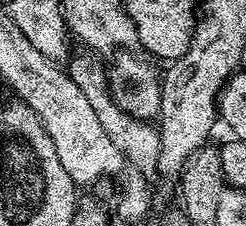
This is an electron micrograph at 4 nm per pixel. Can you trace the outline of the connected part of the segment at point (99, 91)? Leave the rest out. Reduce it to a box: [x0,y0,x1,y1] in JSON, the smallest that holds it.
[68,50,160,178]

